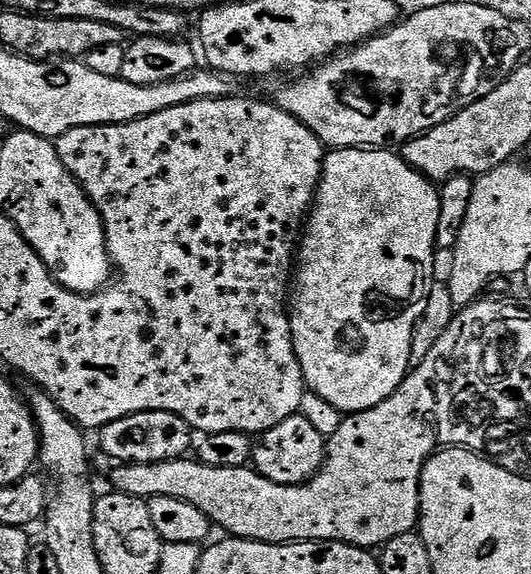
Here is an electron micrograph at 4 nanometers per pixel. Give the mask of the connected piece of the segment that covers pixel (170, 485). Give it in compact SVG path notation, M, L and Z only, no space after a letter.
M452 322L451 335L443 335L437 341L435 350L431 351L425 357L425 361L421 361L408 374L398 389L392 393L385 401L381 401L377 406L370 407L364 411L357 411L348 414L346 418L339 424L339 428L333 432L327 439L327 458L323 464L323 468L316 473L314 477L308 479L306 483L299 483L295 487L289 485L277 485L273 481L269 481L258 471L250 466L238 467L237 469L213 469L209 465L196 461L191 457L182 459L170 459L164 463L128 463L126 465L116 466L116 471L111 475L111 487L122 493L122 495L132 495L141 500L152 499L153 497L173 497L185 501L189 505L193 505L197 509L201 509L201 513L205 513L207 518L211 520L216 528L224 527L226 534L231 537L240 539L257 539L261 543L298 543L300 541L334 541L337 543L350 543L352 547L362 547L364 549L379 549L384 543L387 543L393 537L404 535L410 531L415 531L419 521L419 474L423 472L424 462L429 457L432 450L433 435L435 430L429 425L429 412L431 411L431 379L435 375L433 373L433 361L435 360L435 351L443 351L451 343L459 340L459 331L469 331L468 325L457 325Z

